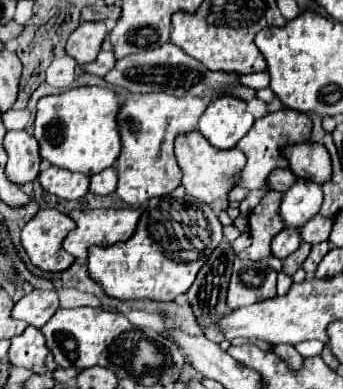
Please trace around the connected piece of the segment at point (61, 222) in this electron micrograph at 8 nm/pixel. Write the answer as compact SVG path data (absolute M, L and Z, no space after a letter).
M54 209L38 211L34 219L26 223L20 235L22 247L28 253L32 265L48 273L66 271L76 259L62 251L62 241L74 227L76 223L64 213Z

